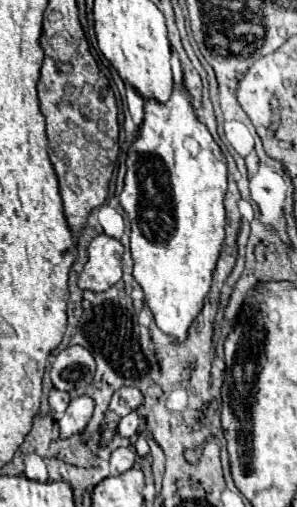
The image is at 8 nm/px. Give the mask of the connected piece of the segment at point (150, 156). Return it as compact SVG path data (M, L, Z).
M174 83L166 103L146 99L142 125L126 157L120 205L128 213L132 227L134 279L144 289L156 325L178 341L186 339L210 291L212 271L224 241L224 193L226 157L208 127L194 115L186 85Z

